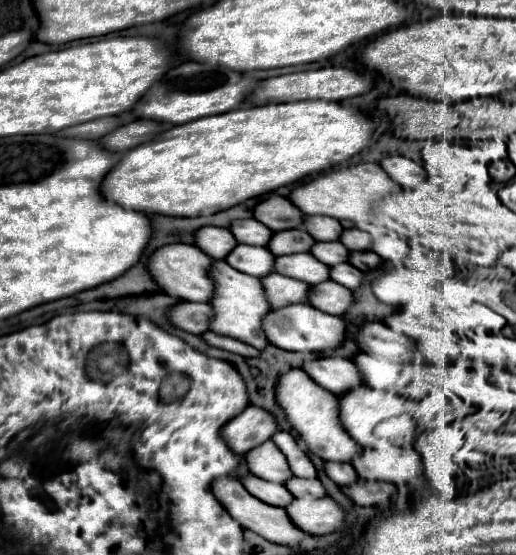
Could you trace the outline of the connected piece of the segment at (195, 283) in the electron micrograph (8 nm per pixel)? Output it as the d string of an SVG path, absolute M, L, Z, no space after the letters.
M182 243L166 245L150 257L150 273L154 275L158 285L168 295L174 295L174 297L180 297L186 301L204 301L204 303L212 301L212 297L216 293L212 265L214 265L214 259L210 255L200 251L196 245L182 245Z

